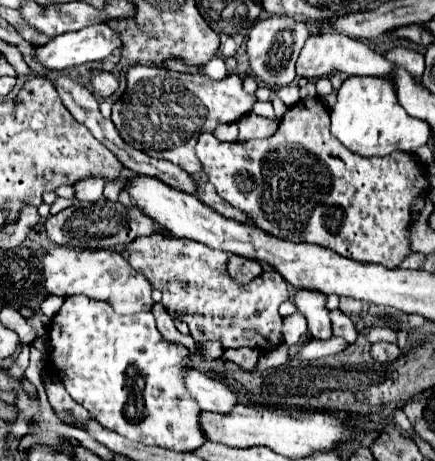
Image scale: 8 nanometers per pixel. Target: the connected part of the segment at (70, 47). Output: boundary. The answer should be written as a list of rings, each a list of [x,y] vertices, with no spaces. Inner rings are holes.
[[[94,24],[76,32],[66,32],[38,48],[38,60],[54,72],[104,60],[122,46],[120,34],[108,24]]]

